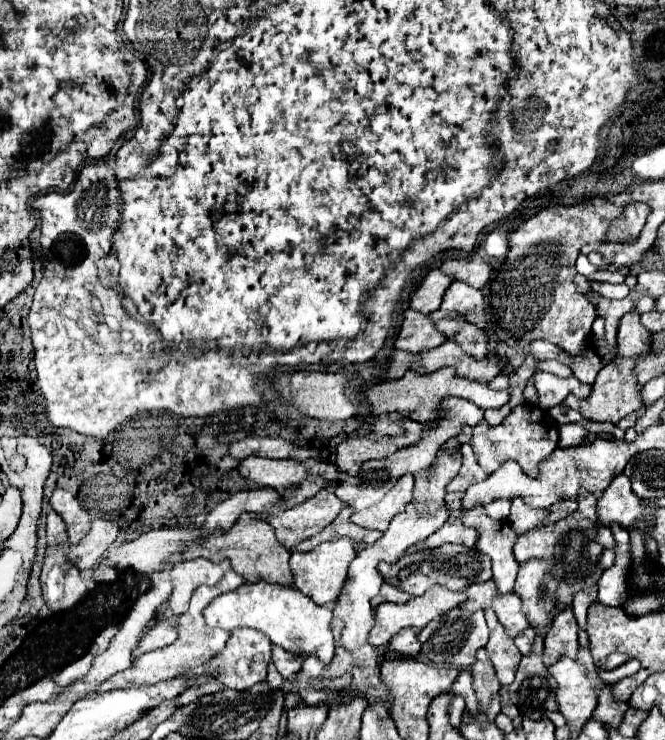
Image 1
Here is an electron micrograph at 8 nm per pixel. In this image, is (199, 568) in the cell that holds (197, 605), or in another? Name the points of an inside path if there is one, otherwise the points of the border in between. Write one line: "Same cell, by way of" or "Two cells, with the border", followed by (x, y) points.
Two cells, with the border (177, 618), (189, 609), (193, 592), (199, 586), (216, 586), (217, 582), (220, 582), (221, 578), (232, 569)

